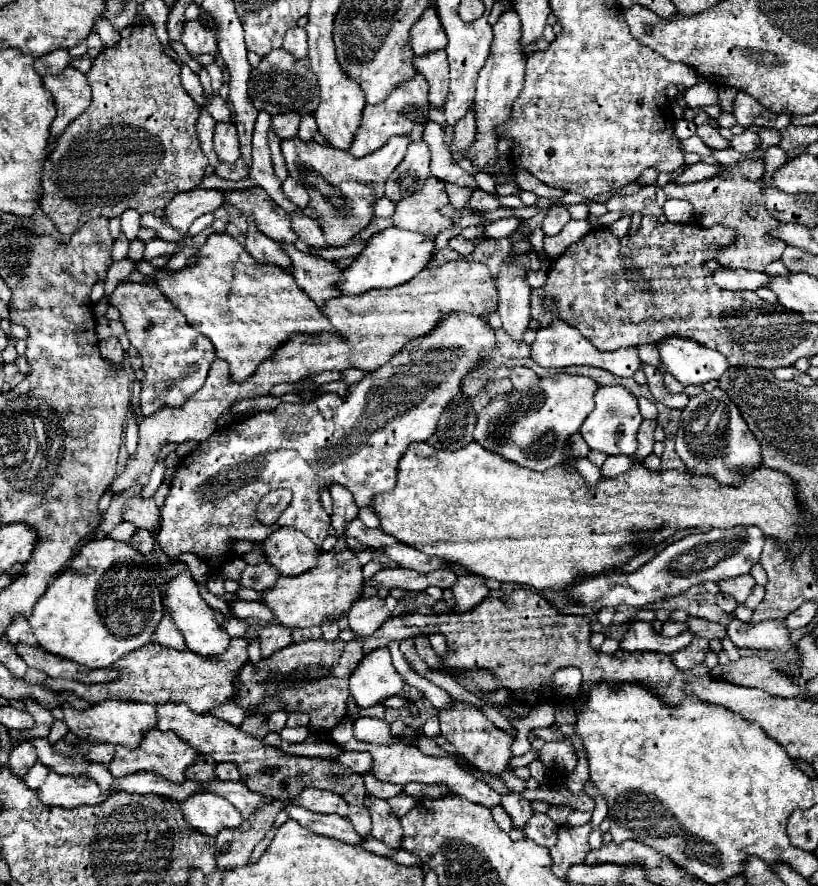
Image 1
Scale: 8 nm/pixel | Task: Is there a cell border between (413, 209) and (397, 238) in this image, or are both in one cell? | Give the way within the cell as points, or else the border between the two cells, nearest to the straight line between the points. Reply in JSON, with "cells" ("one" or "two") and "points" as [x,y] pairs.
{"cells":"two","points":[[394,226],[397,226],[401,229],[406,229],[407,231],[423,233],[425,237],[429,237],[430,239],[436,239]]}

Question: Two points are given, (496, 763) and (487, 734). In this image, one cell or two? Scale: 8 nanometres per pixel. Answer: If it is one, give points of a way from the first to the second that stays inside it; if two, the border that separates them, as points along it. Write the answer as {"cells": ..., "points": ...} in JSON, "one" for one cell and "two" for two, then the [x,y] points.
{"cells":"one","points":[[487,750]]}

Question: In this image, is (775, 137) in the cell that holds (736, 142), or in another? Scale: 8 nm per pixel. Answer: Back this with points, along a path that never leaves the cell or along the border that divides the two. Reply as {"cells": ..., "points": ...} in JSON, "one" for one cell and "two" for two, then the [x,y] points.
{"cells":"two","points":[[748,129],[750,131],[758,133],[758,135],[760,136],[761,146],[759,146],[758,150]]}

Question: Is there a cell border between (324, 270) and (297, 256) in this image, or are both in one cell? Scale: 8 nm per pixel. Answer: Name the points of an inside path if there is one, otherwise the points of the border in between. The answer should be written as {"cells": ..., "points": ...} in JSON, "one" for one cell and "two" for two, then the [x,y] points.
{"cells":"one","points":[[309,264]]}

